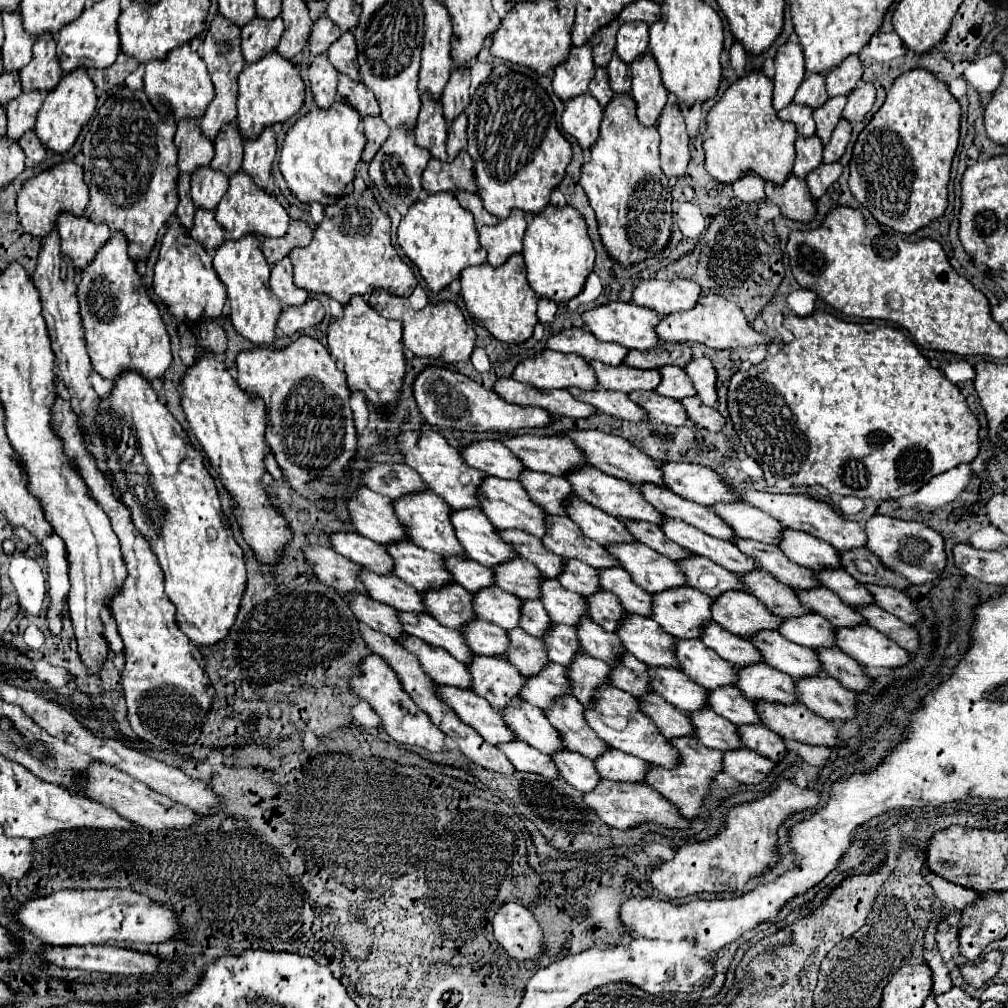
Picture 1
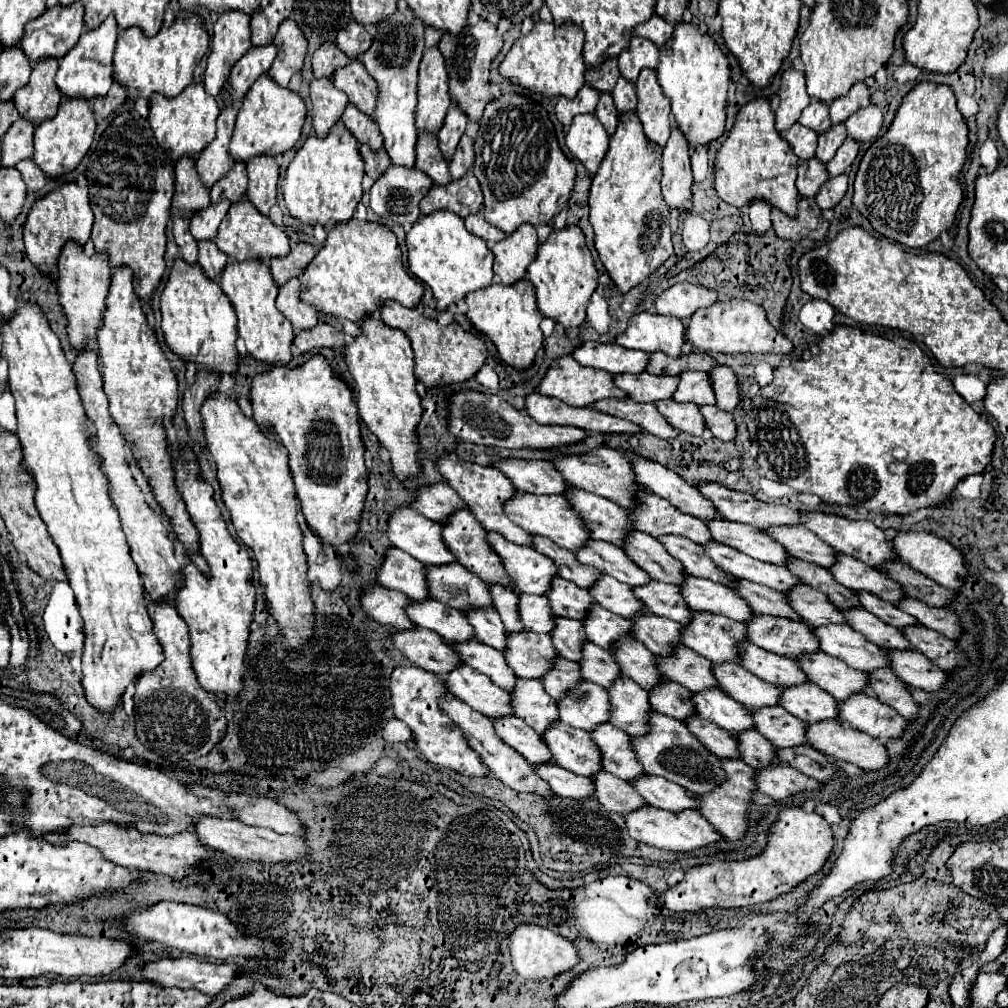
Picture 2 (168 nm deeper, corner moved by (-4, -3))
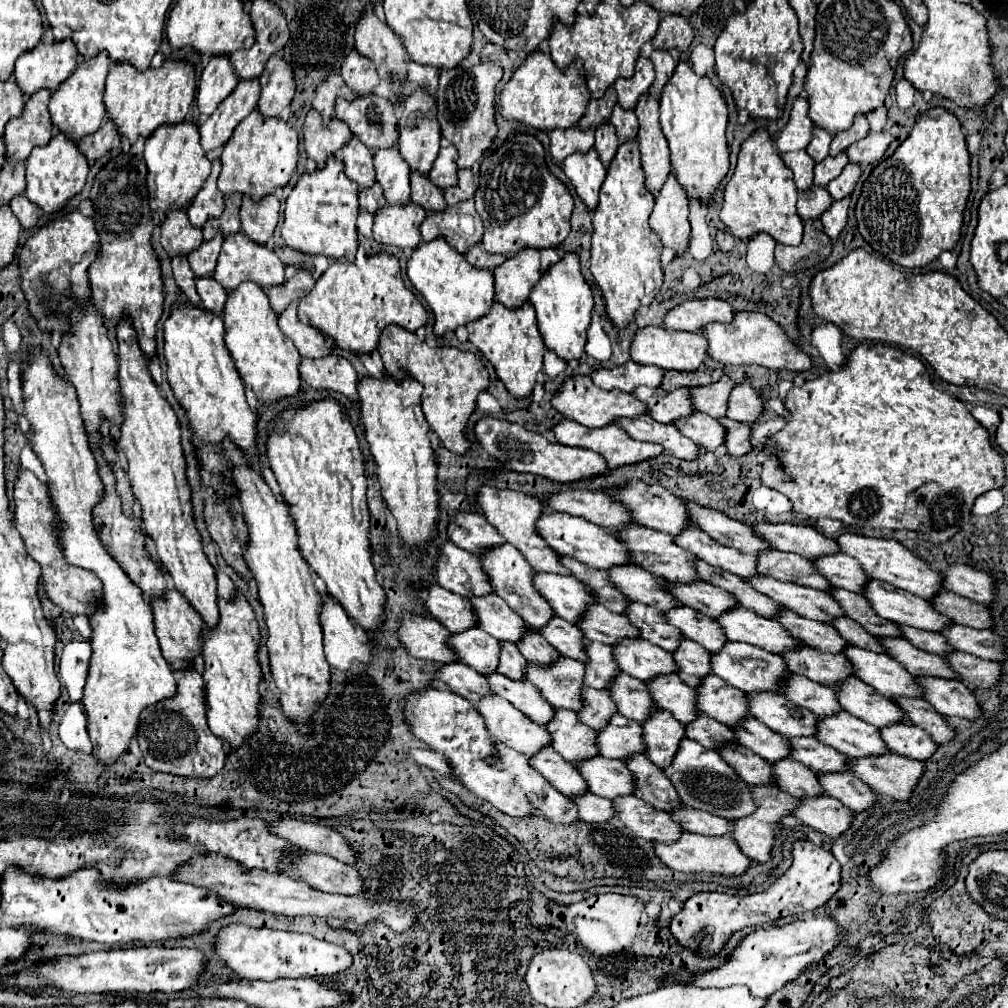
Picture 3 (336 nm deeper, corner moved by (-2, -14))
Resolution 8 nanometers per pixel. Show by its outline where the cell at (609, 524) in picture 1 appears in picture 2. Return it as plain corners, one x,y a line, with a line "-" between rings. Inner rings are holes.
632,531
626,537
624,551
654,581
680,585
680,577
684,577
684,565
680,565
680,561
676,561
676,557
670,557
670,553
664,549
664,545
658,539
650,537
642,531

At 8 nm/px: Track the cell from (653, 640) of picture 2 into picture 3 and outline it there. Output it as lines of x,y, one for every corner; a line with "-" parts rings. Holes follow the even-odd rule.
682,638
680,646
674,650
674,664
678,664
680,680
692,688
710,674
710,652
700,644

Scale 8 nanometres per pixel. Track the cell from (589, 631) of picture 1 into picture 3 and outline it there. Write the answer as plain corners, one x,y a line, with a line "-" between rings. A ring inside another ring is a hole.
668,674
668,676
656,676
654,680
644,682
650,696
654,698
654,704
658,708
666,708
672,712
676,720
686,724
690,716
694,716
696,710
696,690
686,686
678,674

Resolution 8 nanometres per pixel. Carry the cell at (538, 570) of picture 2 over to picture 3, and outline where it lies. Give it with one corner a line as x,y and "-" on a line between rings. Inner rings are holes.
534,572
534,586
550,604
554,614
570,622
578,618
582,604
592,604
592,590
584,588
584,584
578,582
574,576

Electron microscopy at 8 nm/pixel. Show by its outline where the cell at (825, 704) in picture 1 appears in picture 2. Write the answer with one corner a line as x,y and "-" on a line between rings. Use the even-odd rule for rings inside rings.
858,693
850,699
838,703
840,721
848,723
852,729
864,731
876,739
896,739
902,737
908,721
896,713
896,709
880,703
874,695

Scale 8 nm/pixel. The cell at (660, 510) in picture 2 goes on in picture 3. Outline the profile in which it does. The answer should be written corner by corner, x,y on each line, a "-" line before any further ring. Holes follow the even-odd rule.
698,526
684,528
678,536
674,536
674,544
696,554
700,560
716,568
734,572
740,578
750,578
758,574
756,556
738,552
736,548
728,548
728,546
718,544
716,540
710,540
710,536
706,536
706,532
702,532

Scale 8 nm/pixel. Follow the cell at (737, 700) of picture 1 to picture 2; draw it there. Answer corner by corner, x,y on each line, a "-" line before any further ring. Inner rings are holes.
766,707
752,713
756,721
756,731
772,741
776,749
806,745
806,723
790,715
782,707

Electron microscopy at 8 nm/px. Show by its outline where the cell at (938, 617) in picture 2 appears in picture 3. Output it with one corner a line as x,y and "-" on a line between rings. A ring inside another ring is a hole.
950,624
948,628
940,630
940,634
948,640
954,650
974,654
984,660
1000,662
1002,656
1002,640
992,634
990,630
976,630
960,624

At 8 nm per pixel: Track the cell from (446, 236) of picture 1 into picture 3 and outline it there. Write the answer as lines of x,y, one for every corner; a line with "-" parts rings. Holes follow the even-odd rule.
438,236
430,242
420,242
408,258
408,278
412,286
426,298
428,306
434,310
434,334
442,336
448,330
456,330
470,320
482,318
494,304
494,276
484,268
472,266
458,254
456,248

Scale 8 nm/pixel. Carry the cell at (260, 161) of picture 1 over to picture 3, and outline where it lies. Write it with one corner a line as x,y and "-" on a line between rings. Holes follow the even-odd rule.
266,194
258,202
254,202
252,196
248,196
242,200
240,218
242,232
248,234
254,242
266,244
280,218
280,202
274,194

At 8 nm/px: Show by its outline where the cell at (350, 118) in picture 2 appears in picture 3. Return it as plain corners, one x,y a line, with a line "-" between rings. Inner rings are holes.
352,136
350,142
340,150
342,160
346,164
346,176
354,180
360,188
372,186
376,182
376,172
374,172
374,160
372,160
372,150
366,148
358,136

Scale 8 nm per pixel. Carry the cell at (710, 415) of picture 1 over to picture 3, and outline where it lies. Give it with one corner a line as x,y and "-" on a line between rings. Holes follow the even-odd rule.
720,418
718,422
726,428
724,446
726,446
728,454
744,456
746,452
750,452
750,426
748,424
734,422
728,418

